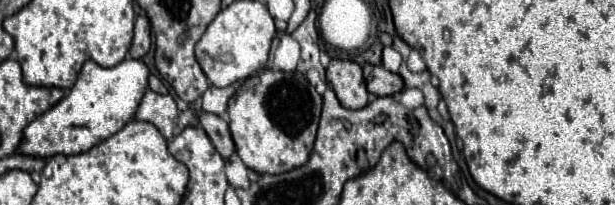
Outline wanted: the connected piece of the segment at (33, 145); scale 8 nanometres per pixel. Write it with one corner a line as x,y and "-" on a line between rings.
125,59
115,67
99,67
95,61
87,61
79,73
77,83
71,87
55,107
39,115
23,129
19,155
49,159
53,155
79,155
87,153
97,143
115,135
127,121
133,119
139,99
147,89
149,69
143,61

